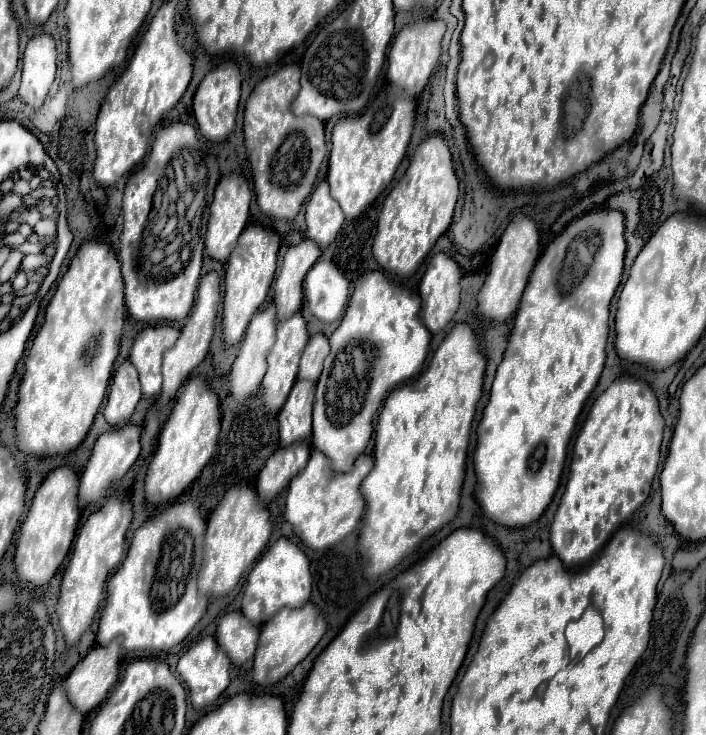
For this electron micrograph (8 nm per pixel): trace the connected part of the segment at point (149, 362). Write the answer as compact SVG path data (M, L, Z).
M170 325L148 327L136 335L130 351L130 361L136 365L140 373L144 399L160 395L162 355L178 341L178 337L180 337L180 331Z

